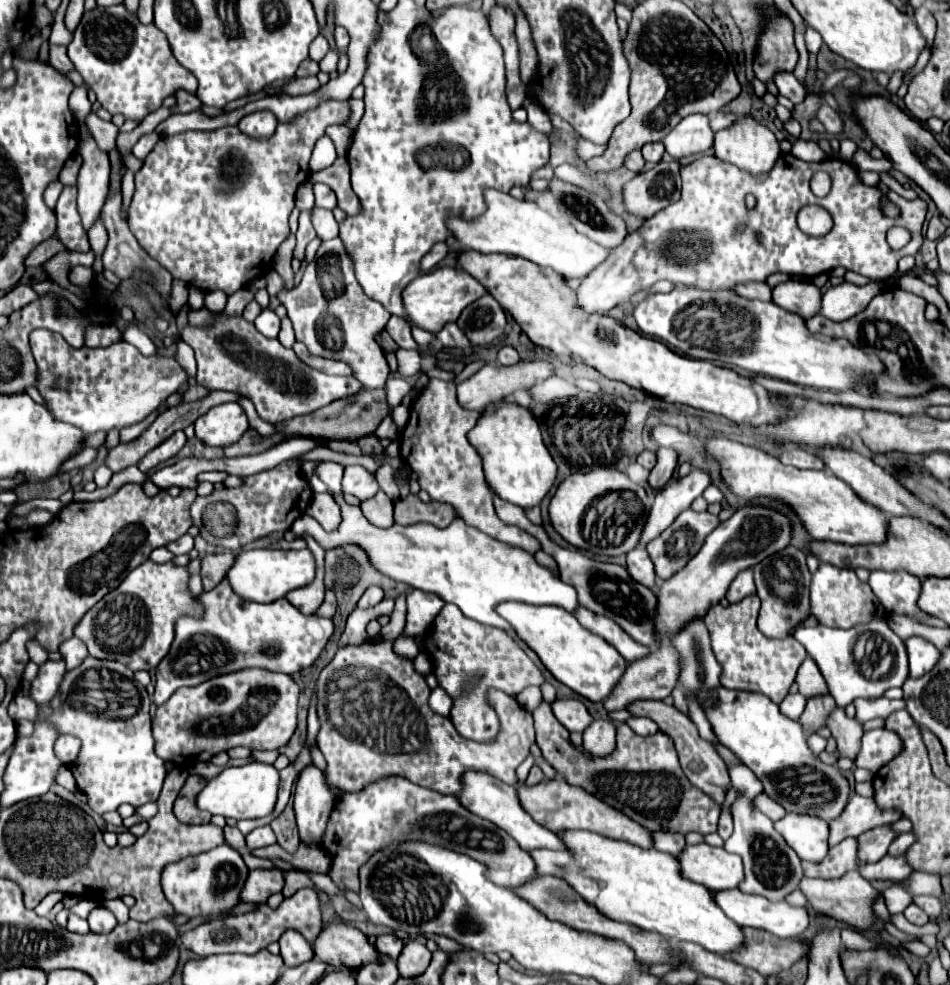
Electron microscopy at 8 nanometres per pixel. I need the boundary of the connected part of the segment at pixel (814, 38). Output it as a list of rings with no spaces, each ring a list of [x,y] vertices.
[[[807,26],[804,39],[808,52],[817,54],[821,48],[821,45],[823,44],[820,34]]]

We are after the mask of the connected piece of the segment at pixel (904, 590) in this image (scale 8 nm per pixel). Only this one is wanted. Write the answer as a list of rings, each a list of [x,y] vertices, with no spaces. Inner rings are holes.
[[[874,570],[870,574],[868,584],[888,614],[910,616],[922,624],[932,618],[932,614],[922,612],[916,604],[920,598],[918,576],[912,576],[910,572],[904,572],[904,570],[896,570],[896,572]]]

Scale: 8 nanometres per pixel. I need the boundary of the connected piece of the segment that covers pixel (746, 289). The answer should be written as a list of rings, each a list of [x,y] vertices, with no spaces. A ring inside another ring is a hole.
[[[748,282],[748,284],[738,284],[734,288],[736,294],[752,300],[762,300],[762,302],[772,302],[772,288],[766,282]]]

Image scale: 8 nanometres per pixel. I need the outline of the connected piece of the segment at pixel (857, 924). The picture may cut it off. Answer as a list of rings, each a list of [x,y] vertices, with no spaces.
[[[856,870],[848,872],[842,878],[836,880],[824,880],[824,878],[808,878],[804,876],[802,882],[798,884],[798,890],[808,898],[808,904],[822,914],[832,916],[838,922],[844,922],[852,928],[858,930],[870,930],[876,924],[876,914],[872,912],[870,904],[872,900],[878,896],[876,890],[870,886],[870,882],[866,878],[862,878]]]

